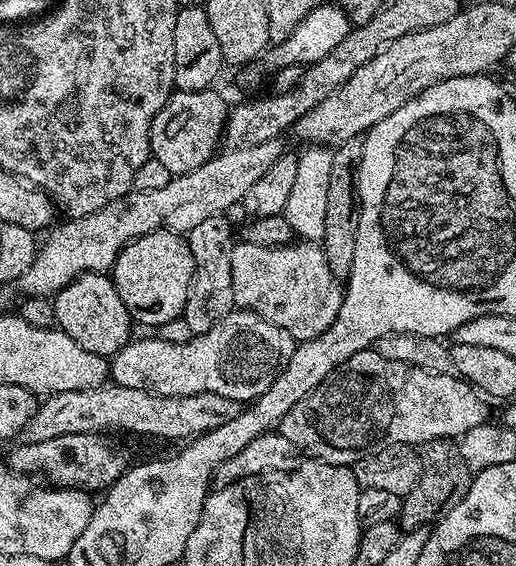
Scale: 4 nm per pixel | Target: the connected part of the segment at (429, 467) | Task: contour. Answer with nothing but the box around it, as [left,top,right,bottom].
[399,439,474,531]

